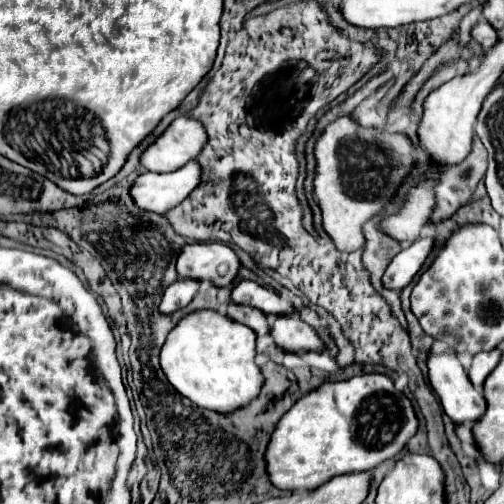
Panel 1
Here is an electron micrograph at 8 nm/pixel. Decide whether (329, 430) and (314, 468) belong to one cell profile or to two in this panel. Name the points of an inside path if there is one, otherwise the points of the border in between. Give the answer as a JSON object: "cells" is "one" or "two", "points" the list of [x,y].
{"cells":"one","points":[[312,444]]}

